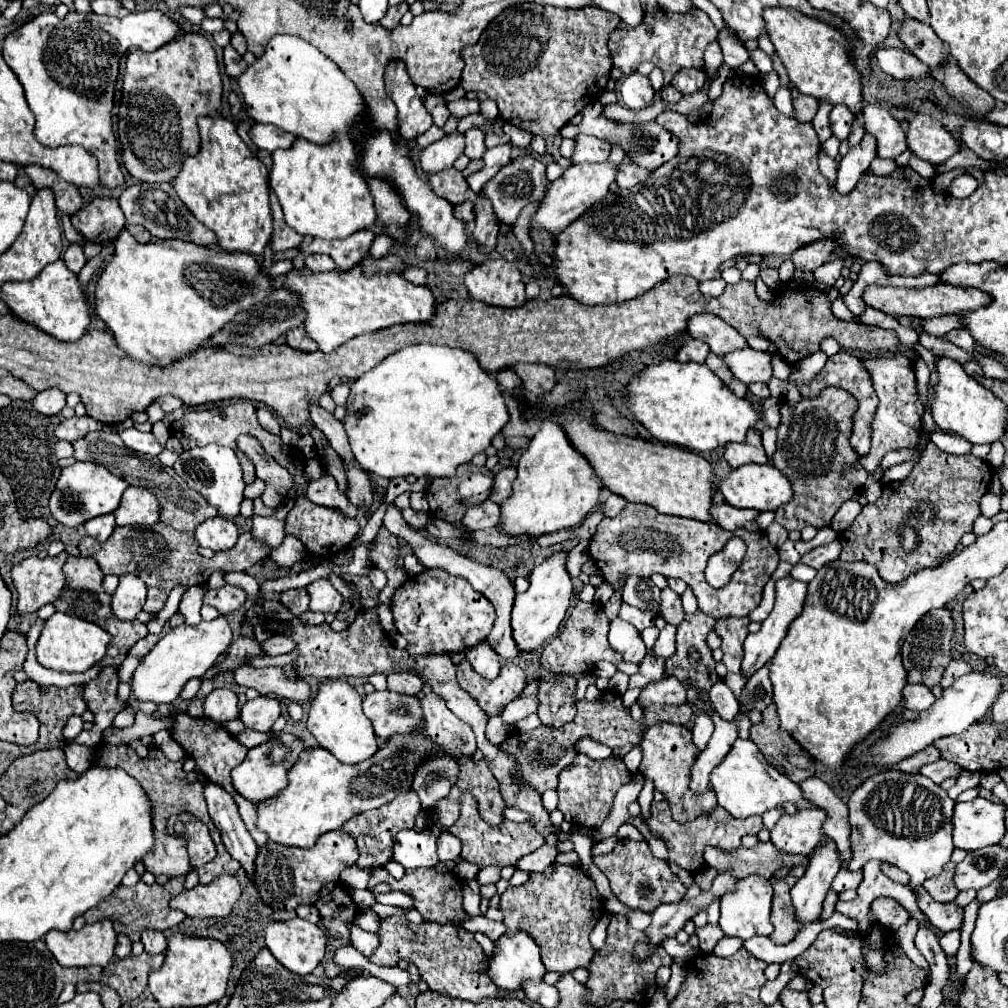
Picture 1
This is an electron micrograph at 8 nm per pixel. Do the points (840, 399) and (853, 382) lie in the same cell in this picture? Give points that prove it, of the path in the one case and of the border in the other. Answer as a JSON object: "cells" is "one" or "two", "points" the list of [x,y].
{"cells":"two","points":[[804,398],[817,398],[826,388],[841,388],[849,391],[857,400],[857,410],[853,417],[853,428],[850,438]]}

